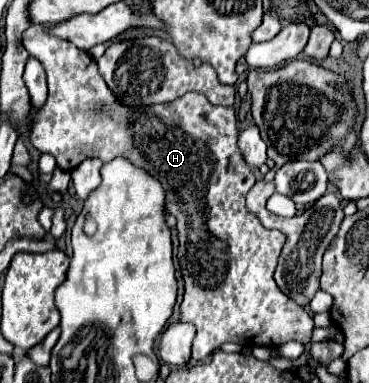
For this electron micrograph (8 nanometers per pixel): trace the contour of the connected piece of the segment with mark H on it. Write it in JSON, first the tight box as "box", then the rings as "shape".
{"box":[23,24,313,362],"shape":[[[31,24],[23,32],[23,46],[43,64],[49,84],[47,104],[31,120],[31,144],[39,152],[51,154],[57,160],[57,166],[67,172],[77,168],[85,158],[111,162],[113,158],[123,156],[161,182],[165,190],[165,214],[175,216],[179,230],[177,258],[185,280],[181,320],[191,322],[197,328],[191,354],[193,362],[207,358],[223,342],[239,342],[249,348],[277,348],[289,340],[297,340],[307,346],[311,342],[313,318],[305,308],[287,298],[273,280],[279,248],[283,248],[283,234],[279,230],[263,228],[245,208],[245,194],[255,184],[255,176],[247,164],[243,164],[243,156],[237,148],[239,130],[235,110],[231,106],[213,106],[197,92],[189,92],[171,104],[125,106],[109,90],[105,80],[99,76],[97,62],[85,50],[79,50],[67,40],[45,34],[45,28],[45,24]]]}

